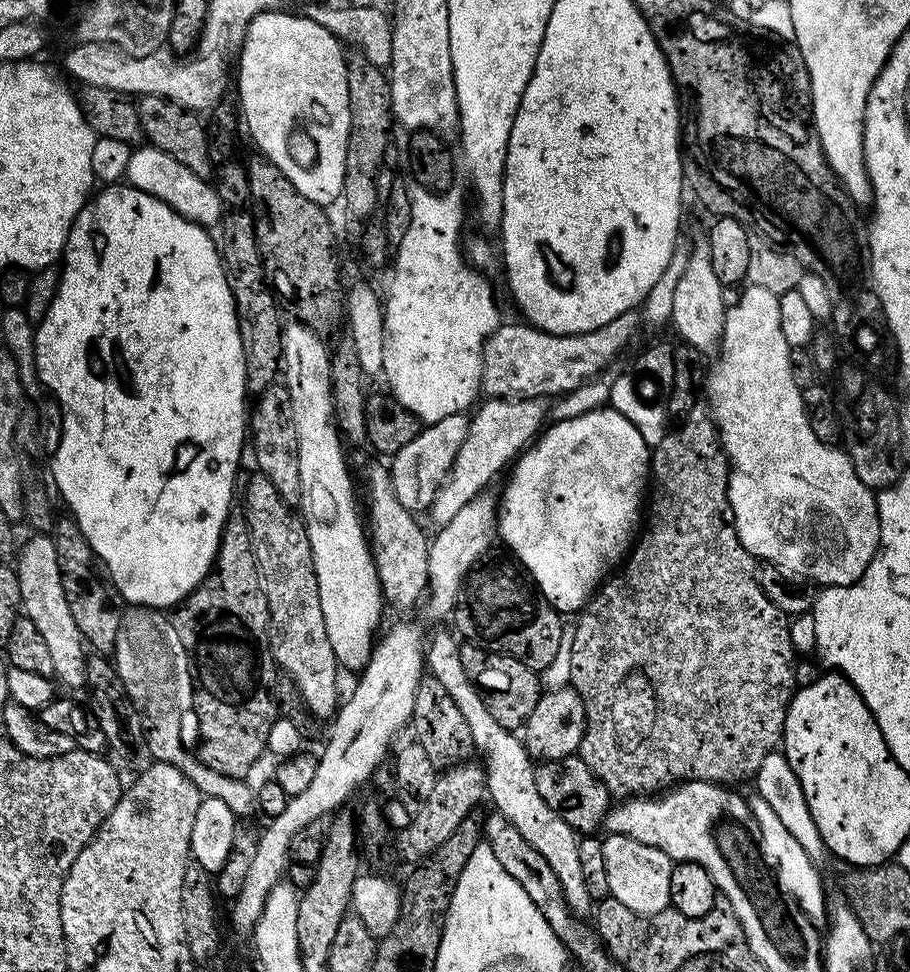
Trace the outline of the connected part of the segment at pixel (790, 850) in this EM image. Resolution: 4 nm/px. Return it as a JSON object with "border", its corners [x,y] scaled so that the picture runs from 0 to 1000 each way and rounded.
{"border":[[[834,817],[827,818],[824,823],[826,842],[829,845],[829,856],[833,861],[835,879],[840,882],[840,888],[845,894],[851,895],[851,904],[858,917],[865,920],[873,927],[876,934],[880,934],[886,941],[891,944],[893,951],[901,953],[909,948],[912,934],[905,931],[905,905],[901,902],[898,886],[891,885],[881,874],[881,869],[877,867],[877,862],[864,854],[859,842],[851,837],[851,832],[846,830],[846,825],[837,821]]]}

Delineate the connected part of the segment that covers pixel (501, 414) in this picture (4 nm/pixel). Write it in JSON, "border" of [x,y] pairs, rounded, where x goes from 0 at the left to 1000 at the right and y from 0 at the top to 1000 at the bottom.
{"border":[[[536,409],[533,413],[532,417],[529,415],[518,425],[512,455],[508,455],[508,463],[503,463],[503,471],[499,471],[499,479],[493,484],[488,499],[475,512],[473,532],[475,531],[476,540],[495,537],[495,533],[499,533],[499,529],[503,529],[512,516],[529,509],[535,503],[532,501],[549,485],[553,487],[599,439],[600,416],[597,410]]]}

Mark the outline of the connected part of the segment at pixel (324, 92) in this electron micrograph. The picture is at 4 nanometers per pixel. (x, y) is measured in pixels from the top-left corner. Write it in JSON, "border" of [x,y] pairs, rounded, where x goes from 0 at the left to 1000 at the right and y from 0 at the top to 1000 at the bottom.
{"border":[[[313,10],[301,12],[289,12],[284,14],[273,25],[268,32],[268,45],[264,49],[262,59],[262,74],[264,70],[264,103],[262,102],[262,111],[266,116],[266,128],[273,131],[273,136],[277,139],[277,144],[282,148],[285,159],[291,160],[319,187],[323,187],[323,192],[327,194],[327,200],[336,200],[341,208],[364,212],[365,209],[373,207],[378,200],[378,184],[380,183],[380,146],[385,142],[385,93],[382,92],[382,67],[380,65],[380,53],[376,48],[375,42],[358,31],[349,23],[345,23],[337,14],[330,16],[320,16]]]}

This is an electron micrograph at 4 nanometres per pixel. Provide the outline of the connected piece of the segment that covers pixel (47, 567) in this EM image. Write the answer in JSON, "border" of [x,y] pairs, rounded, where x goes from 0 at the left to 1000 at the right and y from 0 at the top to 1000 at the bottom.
{"border":[[[36,548],[19,569],[15,583],[20,591],[24,615],[22,617],[25,633],[33,636],[37,644],[45,649],[58,678],[60,699],[75,708],[91,709],[95,705],[93,683],[95,665],[86,644],[78,635],[77,623],[74,622],[73,611],[68,606],[67,584],[64,582],[63,563],[54,548]]]}

